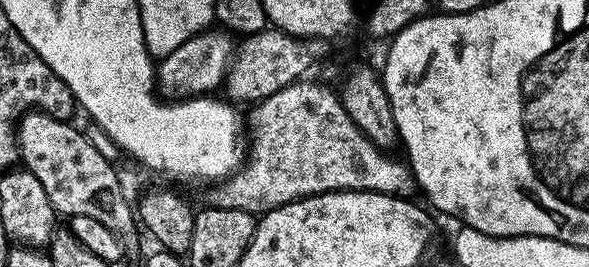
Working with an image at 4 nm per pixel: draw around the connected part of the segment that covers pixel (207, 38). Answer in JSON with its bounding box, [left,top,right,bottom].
[157,29,237,101]

